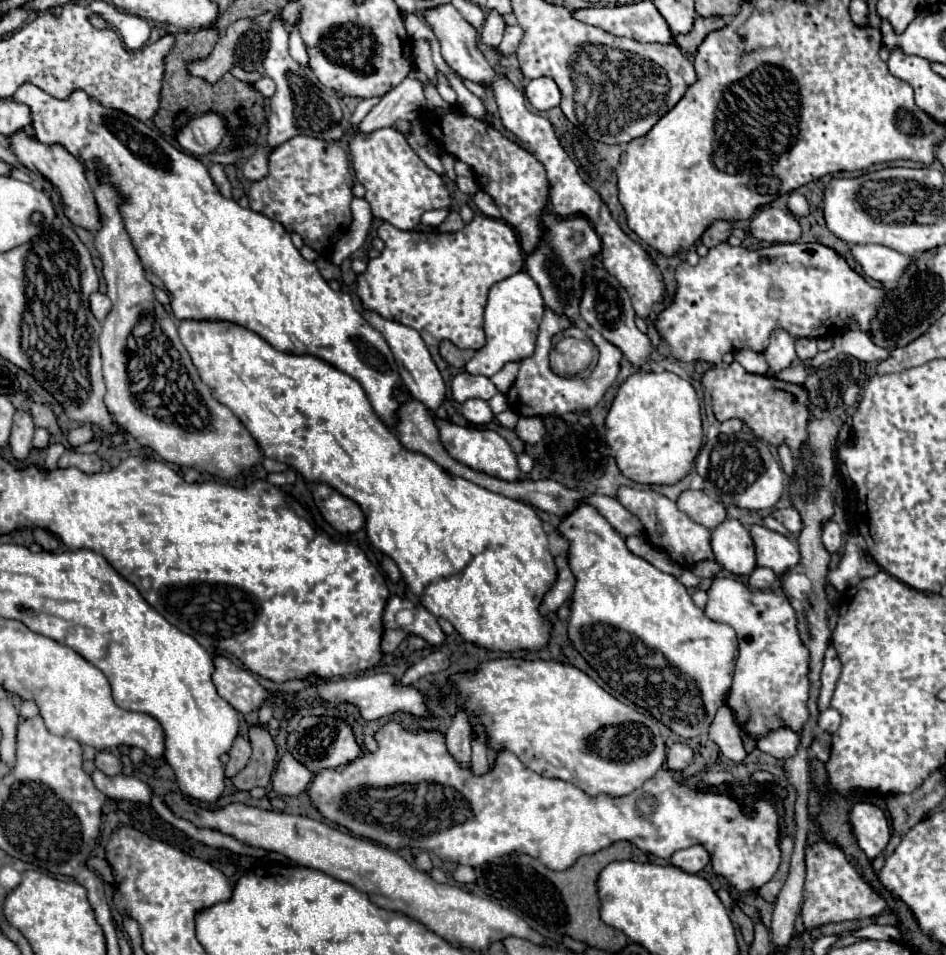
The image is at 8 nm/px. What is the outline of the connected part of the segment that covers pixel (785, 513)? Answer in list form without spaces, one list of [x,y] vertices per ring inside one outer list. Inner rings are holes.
[[[778,509],[772,513],[774,519],[778,519],[780,523],[786,525],[786,529],[790,529],[792,533],[800,533],[802,531],[802,517],[796,509]]]

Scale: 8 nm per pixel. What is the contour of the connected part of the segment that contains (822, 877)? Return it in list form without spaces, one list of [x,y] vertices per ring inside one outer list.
[[[832,843],[806,845],[804,863],[806,863],[806,881],[804,881],[800,915],[808,931],[828,923],[844,923],[844,921],[858,921],[864,917],[876,917],[886,909],[884,899],[848,863],[838,845]]]

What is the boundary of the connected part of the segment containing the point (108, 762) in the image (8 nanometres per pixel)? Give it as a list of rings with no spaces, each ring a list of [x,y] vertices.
[[[100,751],[96,755],[96,767],[106,775],[120,775],[122,773],[120,757],[116,757],[116,755],[108,753],[108,751]]]

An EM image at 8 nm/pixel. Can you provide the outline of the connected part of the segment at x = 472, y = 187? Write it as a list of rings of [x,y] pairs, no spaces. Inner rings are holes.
[[[458,177],[458,179],[456,179],[456,185],[458,185],[458,189],[460,189],[462,193],[466,193],[466,195],[470,195],[470,197],[476,195],[476,191],[480,189],[474,177]]]

